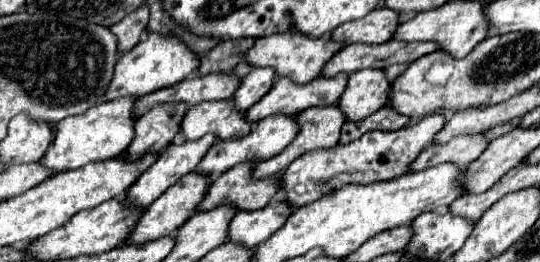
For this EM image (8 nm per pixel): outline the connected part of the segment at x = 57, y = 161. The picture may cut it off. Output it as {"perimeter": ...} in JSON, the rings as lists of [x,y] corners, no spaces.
{"perimeter":[[[120,98],[102,102],[98,106],[92,106],[88,112],[80,116],[68,116],[54,124],[54,140],[48,146],[46,154],[40,160],[40,166],[48,168],[52,174],[82,168],[90,162],[102,162],[110,160],[114,156],[120,156],[124,148],[128,148],[132,136],[134,136],[134,120],[128,116],[132,112],[132,104],[136,98]]]}

